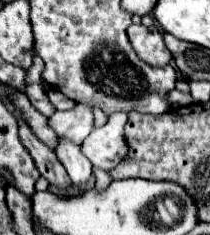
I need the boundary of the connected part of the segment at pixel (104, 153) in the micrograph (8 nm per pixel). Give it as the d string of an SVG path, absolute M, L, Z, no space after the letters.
M111 114L107 126L93 128L93 132L83 140L83 154L91 160L93 166L103 168L103 170L113 170L129 152L127 140L125 140L125 128L127 124L127 114Z

